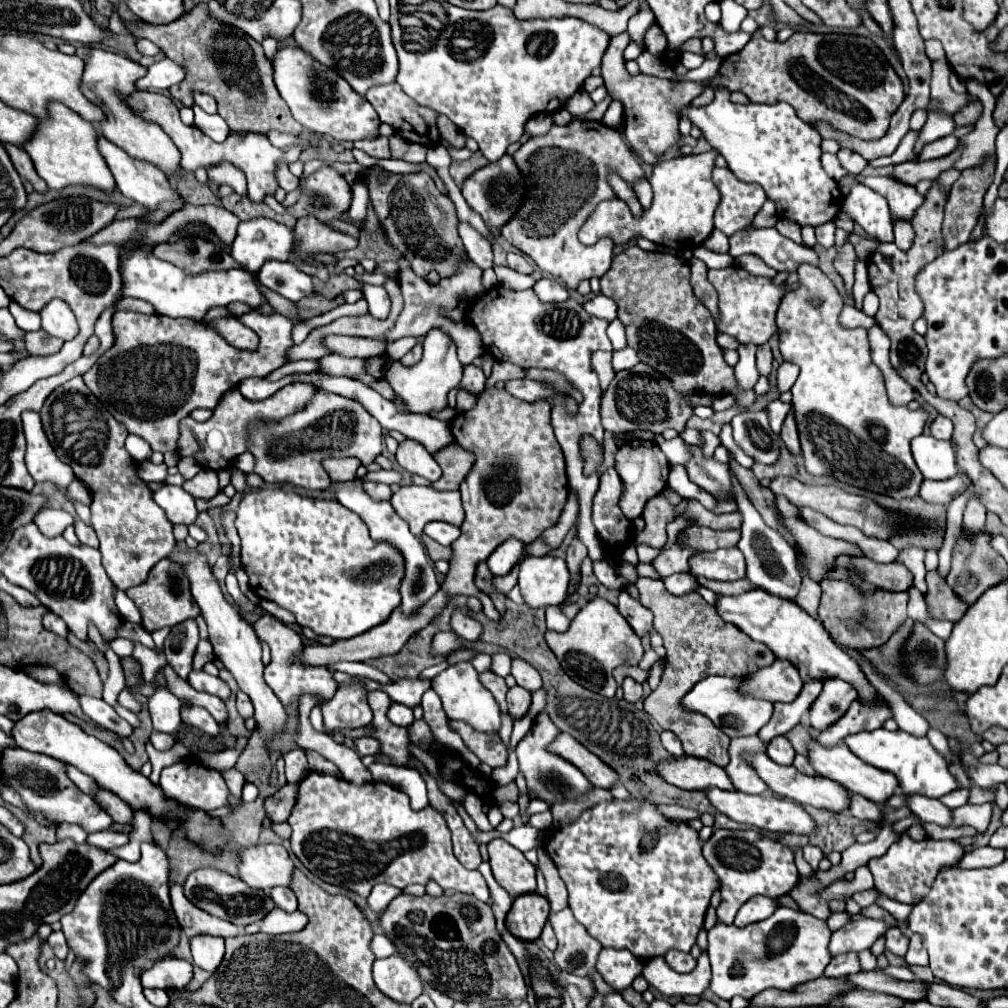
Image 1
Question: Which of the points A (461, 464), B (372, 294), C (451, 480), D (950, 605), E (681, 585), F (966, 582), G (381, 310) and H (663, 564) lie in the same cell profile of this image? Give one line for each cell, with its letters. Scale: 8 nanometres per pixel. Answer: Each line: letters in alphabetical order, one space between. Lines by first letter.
A C
B G
D
E
F
H

